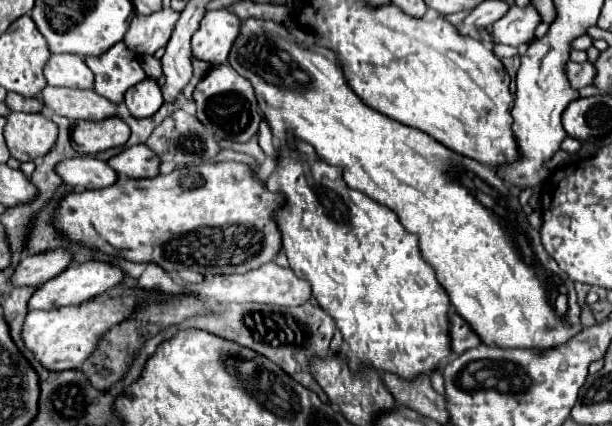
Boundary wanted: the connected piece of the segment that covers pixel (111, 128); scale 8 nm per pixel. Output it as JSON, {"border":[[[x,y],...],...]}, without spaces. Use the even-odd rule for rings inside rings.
{"border":[[[105,118],[99,122],[81,120],[71,132],[73,148],[79,154],[97,154],[107,148],[123,146],[129,138],[129,126],[119,118]]]}

